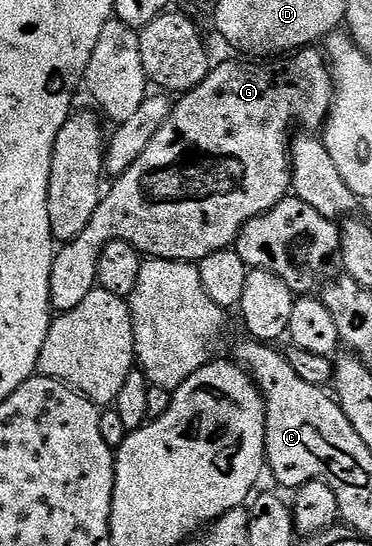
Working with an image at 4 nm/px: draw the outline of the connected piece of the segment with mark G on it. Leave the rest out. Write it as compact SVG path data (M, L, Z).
M303 48L289 56L278 56L273 60L238 61L242 62L222 62L219 66L217 63L211 69L210 75L199 86L185 91L179 97L182 99L179 102L177 99L173 103L164 128L160 128L160 132L156 132L156 136L152 136L152 144L148 144L148 148L144 148L144 156L140 156L140 160L136 160L136 164L127 168L119 178L113 179L112 185L114 187L111 190L109 187L103 193L88 228L84 228L84 232L80 232L80 236L76 236L76 240L65 243L55 253L52 276L50 277L50 304L55 311L61 312L76 308L76 304L81 304L84 296L88 296L88 292L96 289L98 261L108 244L112 244L116 240L124 240L128 244L132 244L144 256L150 258L167 258L173 262L197 263L204 256L212 256L212 252L231 249L237 243L238 233L245 222L268 212L281 198L287 197L291 193L290 139L292 129L290 130L290 121L293 118L299 118L306 125L303 127L314 128L310 126L318 126L318 128L322 128L326 125L326 117L330 114L330 109L334 107L334 79L328 65L327 55L318 48Z

